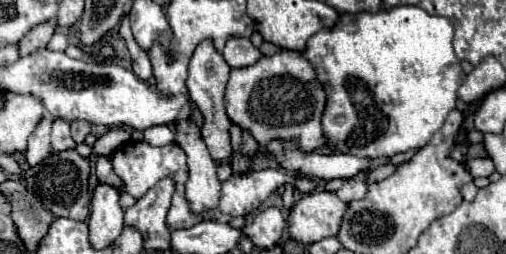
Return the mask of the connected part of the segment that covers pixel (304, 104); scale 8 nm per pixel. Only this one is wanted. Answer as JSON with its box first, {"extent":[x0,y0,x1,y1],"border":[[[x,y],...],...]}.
{"extent":[225,50,325,152],"border":[[[279,50],[275,56],[261,56],[257,64],[231,70],[225,88],[225,110],[233,124],[251,132],[259,148],[267,148],[271,140],[299,140],[299,148],[313,152],[325,144],[321,132],[321,114],[325,108],[325,92],[313,66],[299,52]]]}

